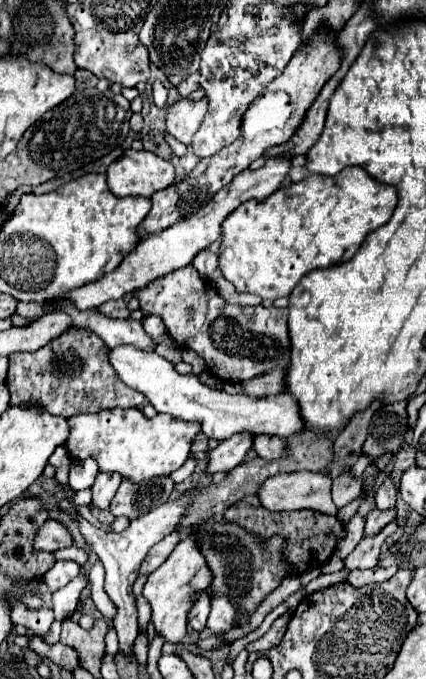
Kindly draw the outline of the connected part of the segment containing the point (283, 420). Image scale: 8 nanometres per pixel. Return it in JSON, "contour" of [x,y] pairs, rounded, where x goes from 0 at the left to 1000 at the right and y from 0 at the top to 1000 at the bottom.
{"contour":[[[277,508],[258,514],[258,538],[291,561],[291,567],[343,582],[343,588],[362,596],[371,608],[394,608],[432,620],[465,620],[474,626],[474,638],[512,649],[526,649],[563,635],[592,635],[601,641],[620,638],[676,647],[718,632],[700,591],[681,579],[657,579],[634,585],[535,582],[526,576],[484,570],[460,552],[423,552],[399,532],[380,529],[362,517],[338,517],[315,508]]]}

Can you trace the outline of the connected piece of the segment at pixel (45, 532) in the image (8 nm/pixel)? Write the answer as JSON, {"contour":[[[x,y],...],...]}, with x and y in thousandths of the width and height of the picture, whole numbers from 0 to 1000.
{"contour":[[[113,764],[89,782],[89,791],[80,794],[80,806],[99,811],[136,811],[136,809],[164,806],[169,800],[174,797],[164,782],[131,764]]]}

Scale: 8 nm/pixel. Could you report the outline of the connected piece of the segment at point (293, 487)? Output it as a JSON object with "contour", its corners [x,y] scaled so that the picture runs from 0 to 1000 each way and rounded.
{"contour":[[[700,694],[634,703],[606,723],[615,747],[629,753],[737,750],[765,758],[789,758],[793,747],[779,741],[779,703],[765,697]]]}

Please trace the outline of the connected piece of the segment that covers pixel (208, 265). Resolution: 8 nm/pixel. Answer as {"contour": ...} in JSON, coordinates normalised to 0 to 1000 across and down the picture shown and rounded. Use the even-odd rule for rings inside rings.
{"contour":[[[479,367],[474,373],[465,373],[455,378],[451,390],[465,396],[465,402],[469,402],[474,411],[493,411],[493,405],[502,402],[502,396],[512,393],[512,376],[498,373],[498,370],[488,370],[488,367]]]}

